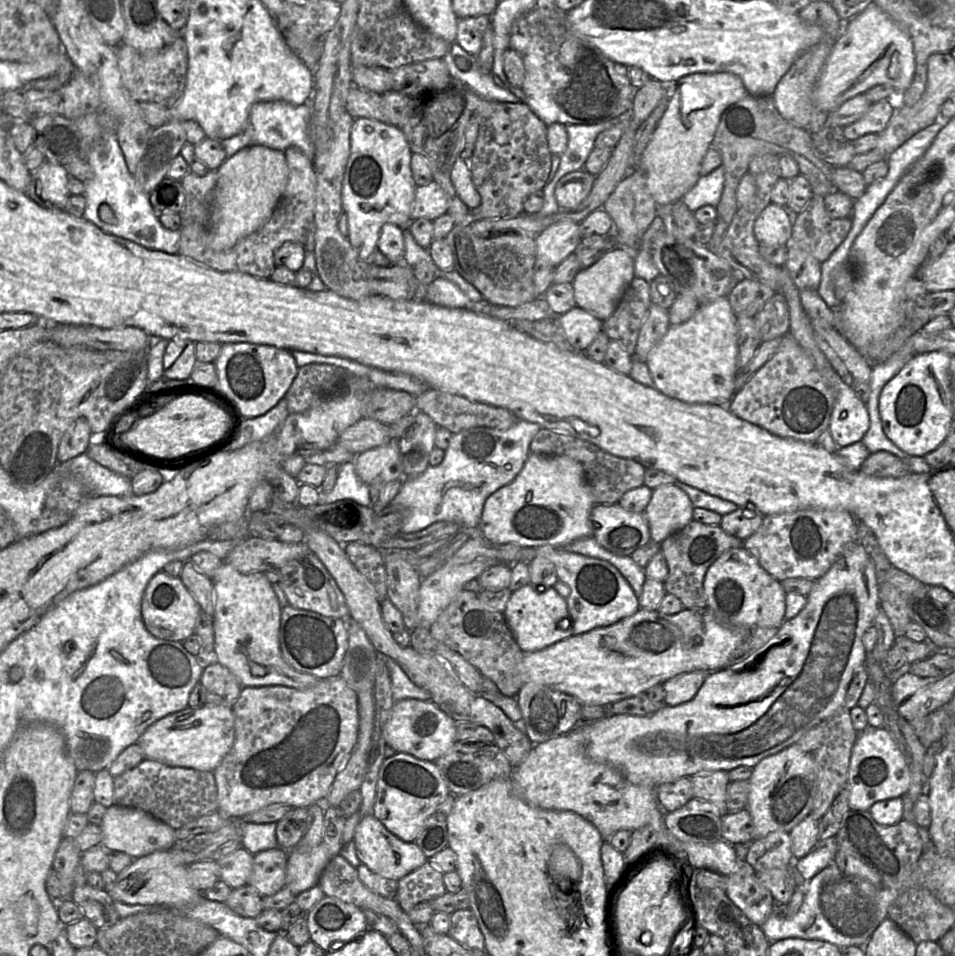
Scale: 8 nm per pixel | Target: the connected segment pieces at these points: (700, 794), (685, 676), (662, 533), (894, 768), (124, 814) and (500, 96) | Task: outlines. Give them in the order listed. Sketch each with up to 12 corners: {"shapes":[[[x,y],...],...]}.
{"shapes":[[[716,770],[690,777],[693,797],[710,802],[722,817],[728,772]],[[708,671],[681,673],[663,683],[668,706],[690,701]],[[681,488],[652,489],[645,508],[651,541],[660,543],[693,519]],[[885,727],[859,732],[849,808],[902,797],[908,763]],[[112,805],[101,846],[133,859],[177,842],[175,829],[137,808]],[[457,41],[443,56],[454,80],[482,99],[522,101]]]}

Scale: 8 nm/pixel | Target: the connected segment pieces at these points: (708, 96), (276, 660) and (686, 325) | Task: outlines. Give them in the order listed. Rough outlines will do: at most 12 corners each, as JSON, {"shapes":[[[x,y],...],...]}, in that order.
{"shapes":[[[731,72],[679,78],[636,165],[656,206],[700,177]],[[264,572],[214,576],[215,661],[243,687],[305,690]],[[727,297],[670,325],[645,363],[654,387],[727,405],[738,372]]]}

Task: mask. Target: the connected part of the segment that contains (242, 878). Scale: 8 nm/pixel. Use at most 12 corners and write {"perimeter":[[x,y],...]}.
{"perimeter":[[240,847],[222,857],[220,880],[232,889],[248,885],[253,855]]}

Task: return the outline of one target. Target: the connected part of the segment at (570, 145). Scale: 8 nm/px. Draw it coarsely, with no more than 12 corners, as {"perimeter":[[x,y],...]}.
{"perimeter":[[619,121],[566,123],[552,179],[582,169],[598,134]]}

